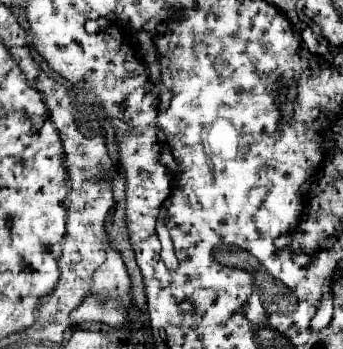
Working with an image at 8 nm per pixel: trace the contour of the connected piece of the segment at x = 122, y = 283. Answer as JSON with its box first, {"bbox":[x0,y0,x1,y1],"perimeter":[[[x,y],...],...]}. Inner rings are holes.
{"bbox":[72,241,130,327],"perimeter":[[[106,241],[106,261],[100,265],[100,269],[94,273],[92,281],[92,293],[86,297],[86,301],[72,311],[72,321],[102,321],[112,327],[122,327],[126,323],[126,309],[130,305],[130,277],[126,273],[122,257],[116,253],[116,249]]]}

